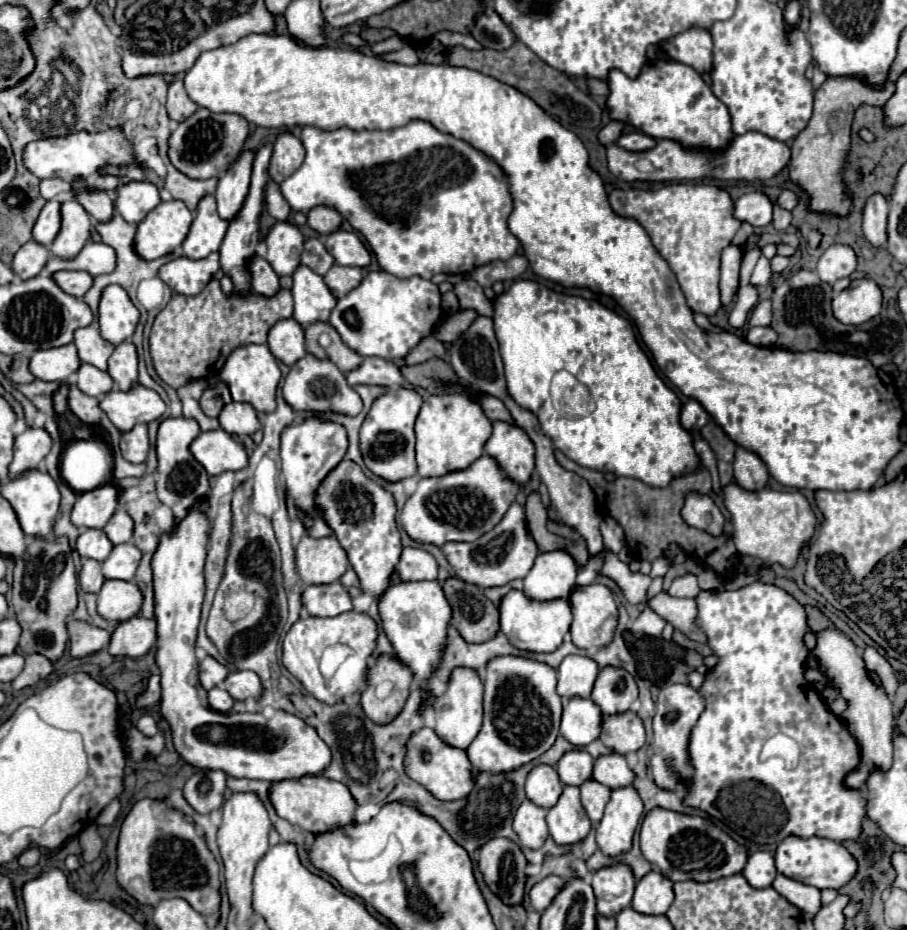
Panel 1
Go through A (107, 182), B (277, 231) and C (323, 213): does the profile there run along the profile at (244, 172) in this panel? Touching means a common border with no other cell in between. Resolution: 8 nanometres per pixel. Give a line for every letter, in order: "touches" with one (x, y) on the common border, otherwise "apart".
A: apart
B: apart
C: apart

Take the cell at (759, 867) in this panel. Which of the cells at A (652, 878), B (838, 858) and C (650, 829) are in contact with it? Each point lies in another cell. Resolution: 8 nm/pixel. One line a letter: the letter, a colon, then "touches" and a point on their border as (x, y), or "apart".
A: apart
B: touches (774, 864)
C: touches (745, 863)

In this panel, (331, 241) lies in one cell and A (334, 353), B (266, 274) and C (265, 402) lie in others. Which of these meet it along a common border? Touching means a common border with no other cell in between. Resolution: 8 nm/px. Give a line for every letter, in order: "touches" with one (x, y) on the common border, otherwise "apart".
A: apart
B: apart
C: apart

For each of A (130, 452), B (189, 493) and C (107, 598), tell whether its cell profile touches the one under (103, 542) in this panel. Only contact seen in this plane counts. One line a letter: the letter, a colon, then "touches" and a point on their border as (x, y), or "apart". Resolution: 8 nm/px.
A: apart
B: apart
C: apart

